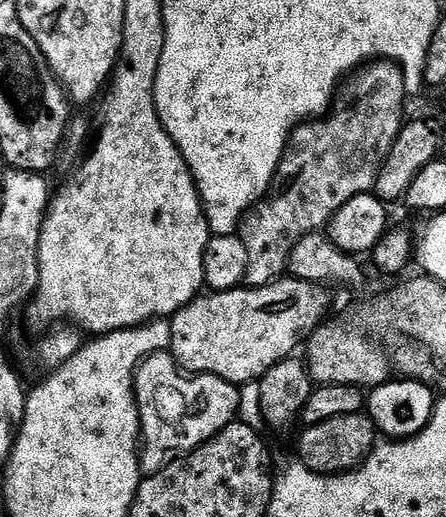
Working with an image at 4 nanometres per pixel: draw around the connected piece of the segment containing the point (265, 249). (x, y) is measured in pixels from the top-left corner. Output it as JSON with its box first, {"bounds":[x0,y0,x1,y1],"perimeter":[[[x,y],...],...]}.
{"bounds":[241,109,382,287],"perimeter":[[[350,109],[334,115],[335,113],[327,119],[301,124],[293,131],[289,149],[281,159],[281,172],[283,175],[297,179],[294,187],[289,189],[286,199],[266,207],[259,206],[250,211],[241,224],[244,247],[249,255],[249,267],[244,278],[247,286],[266,287],[269,283],[281,278],[289,268],[293,249],[303,237],[312,232],[325,230],[342,205],[356,195],[371,192],[375,188],[382,168],[382,152],[378,148],[377,141],[374,137],[370,139],[358,137],[360,131],[357,131],[354,125],[356,118]]]}

